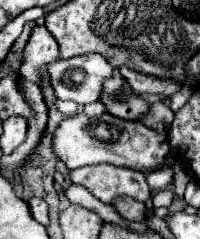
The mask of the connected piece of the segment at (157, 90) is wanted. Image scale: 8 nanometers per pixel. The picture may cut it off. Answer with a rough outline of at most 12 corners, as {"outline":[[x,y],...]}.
{"outline":[[120,67],[132,91],[170,97],[180,83]]}

